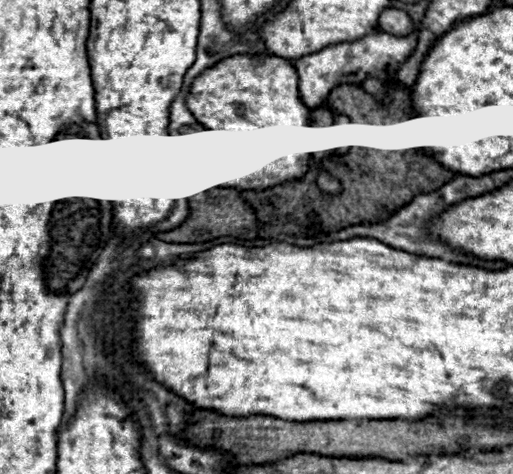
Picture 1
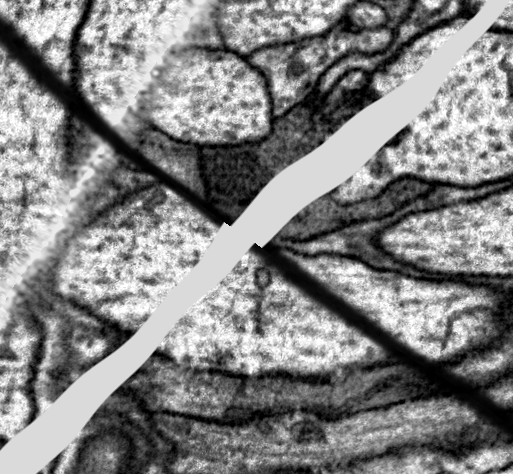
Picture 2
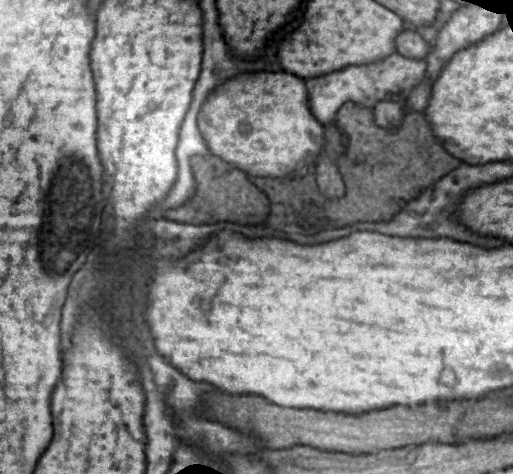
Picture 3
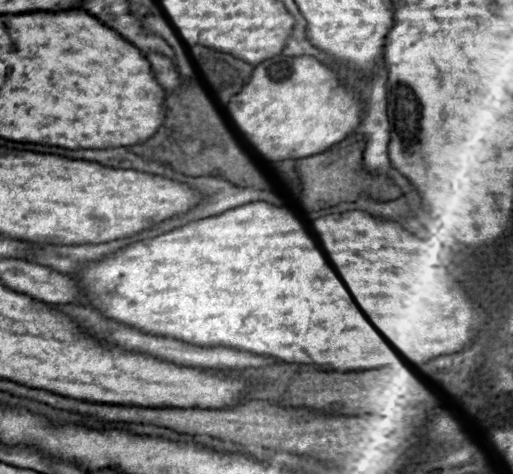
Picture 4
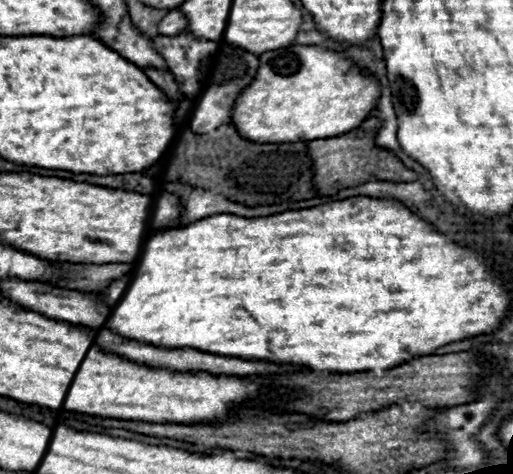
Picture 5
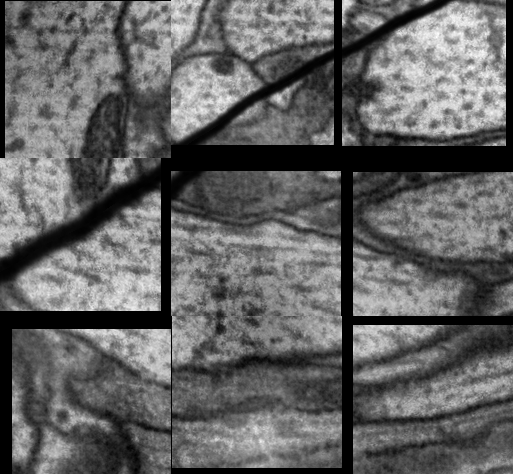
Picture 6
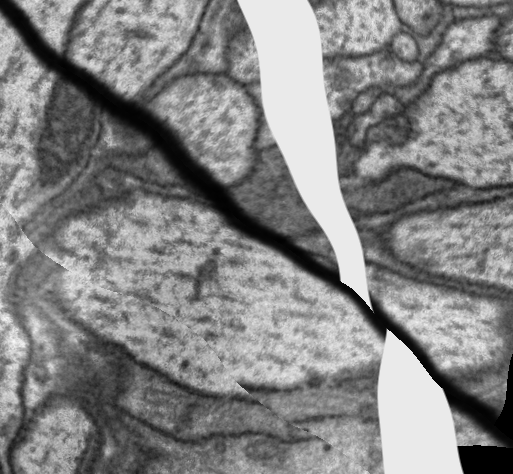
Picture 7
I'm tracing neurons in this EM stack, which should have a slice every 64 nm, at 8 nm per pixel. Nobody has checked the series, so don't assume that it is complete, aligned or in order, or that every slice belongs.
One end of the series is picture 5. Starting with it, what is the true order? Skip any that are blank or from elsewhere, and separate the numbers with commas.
5, 4, 6, 2, 7, 1, 3

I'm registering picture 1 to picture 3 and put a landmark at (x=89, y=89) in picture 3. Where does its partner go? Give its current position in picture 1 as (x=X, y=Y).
(x=85, y=80)

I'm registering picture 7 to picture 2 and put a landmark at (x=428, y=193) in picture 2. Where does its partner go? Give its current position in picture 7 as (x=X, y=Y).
(x=432, y=189)

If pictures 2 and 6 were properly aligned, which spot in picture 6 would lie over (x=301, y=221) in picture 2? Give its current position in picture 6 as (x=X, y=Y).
(x=288, y=199)

